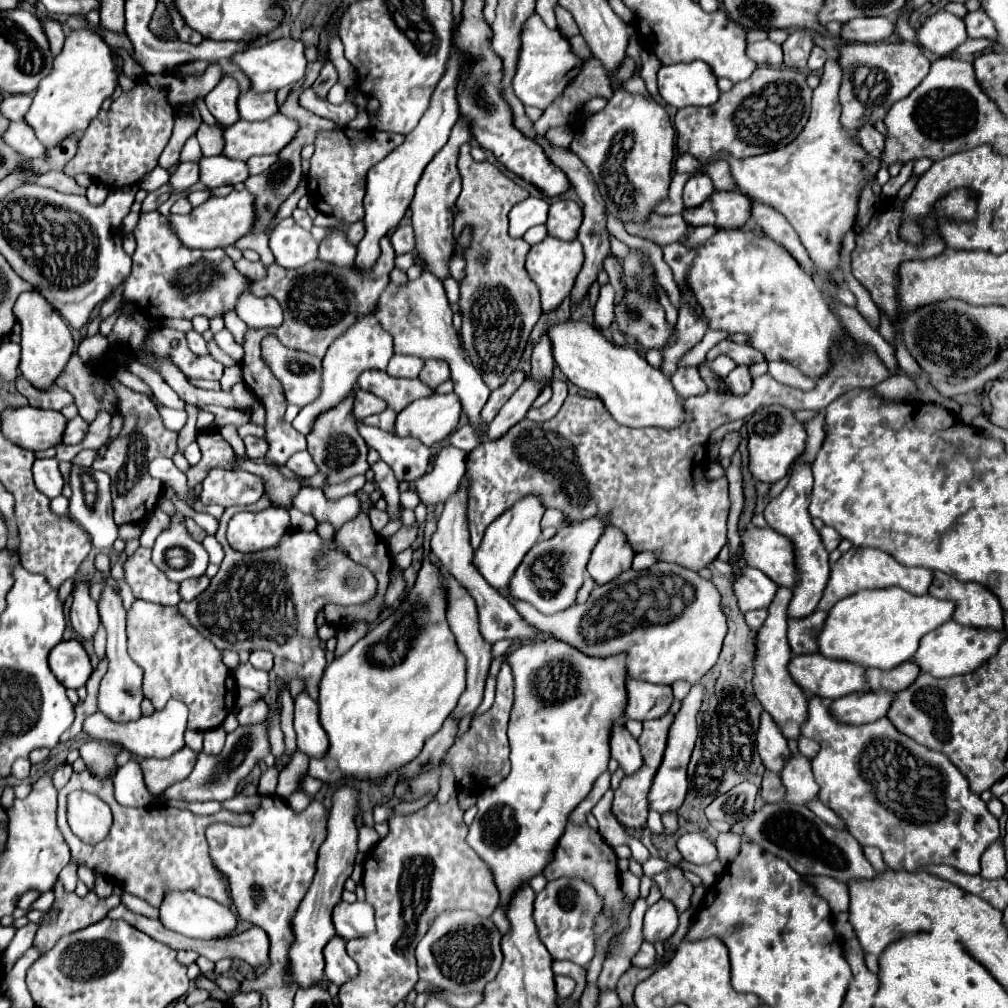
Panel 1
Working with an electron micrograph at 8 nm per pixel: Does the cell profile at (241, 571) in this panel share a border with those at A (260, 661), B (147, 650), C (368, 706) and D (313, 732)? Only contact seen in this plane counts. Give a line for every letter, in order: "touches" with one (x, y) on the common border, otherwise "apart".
A: touches (269, 652)
B: touches (198, 630)
C: touches (319, 681)
D: touches (310, 697)

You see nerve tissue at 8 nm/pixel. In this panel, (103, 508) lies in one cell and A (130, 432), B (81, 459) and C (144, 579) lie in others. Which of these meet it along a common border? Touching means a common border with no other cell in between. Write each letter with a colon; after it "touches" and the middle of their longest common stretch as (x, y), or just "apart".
A: touches (110, 492)
B: touches (81, 466)
C: apart

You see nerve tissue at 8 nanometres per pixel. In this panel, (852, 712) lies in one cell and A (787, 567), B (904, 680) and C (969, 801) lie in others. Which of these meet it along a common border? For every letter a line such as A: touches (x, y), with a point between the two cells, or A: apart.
A: apart
B: touches (880, 690)
C: touches (849, 724)

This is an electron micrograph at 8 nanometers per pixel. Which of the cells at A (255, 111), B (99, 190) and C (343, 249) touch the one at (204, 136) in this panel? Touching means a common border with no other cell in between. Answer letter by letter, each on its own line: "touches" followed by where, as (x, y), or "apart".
A: apart
B: apart
C: apart

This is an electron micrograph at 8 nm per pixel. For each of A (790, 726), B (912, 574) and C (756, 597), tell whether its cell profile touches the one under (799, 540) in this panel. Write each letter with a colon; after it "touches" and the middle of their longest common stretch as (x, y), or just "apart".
A: touches (789, 603)
B: touches (825, 586)
C: apart

